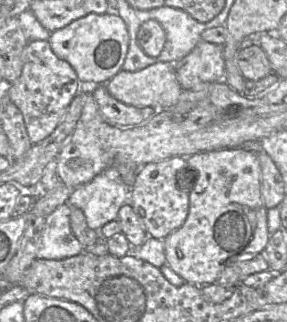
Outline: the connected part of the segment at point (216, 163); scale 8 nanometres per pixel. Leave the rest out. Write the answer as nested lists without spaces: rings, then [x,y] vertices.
[[[242,147],[224,148],[207,152],[199,152],[186,158],[187,166],[194,168],[198,172],[196,183],[192,186],[189,193],[189,212],[184,224],[169,234],[164,242],[164,252],[166,265],[168,265],[176,274],[178,274],[186,283],[197,286],[215,284],[220,273],[224,268],[232,266],[235,262],[244,258],[254,256],[264,252],[264,249],[270,238],[267,226],[267,208],[265,207],[261,195],[261,168],[256,153]]]

